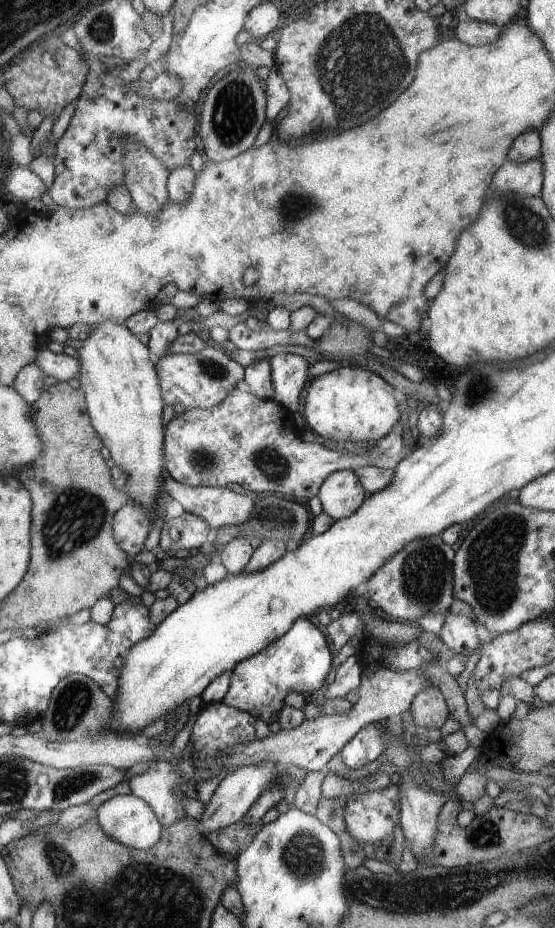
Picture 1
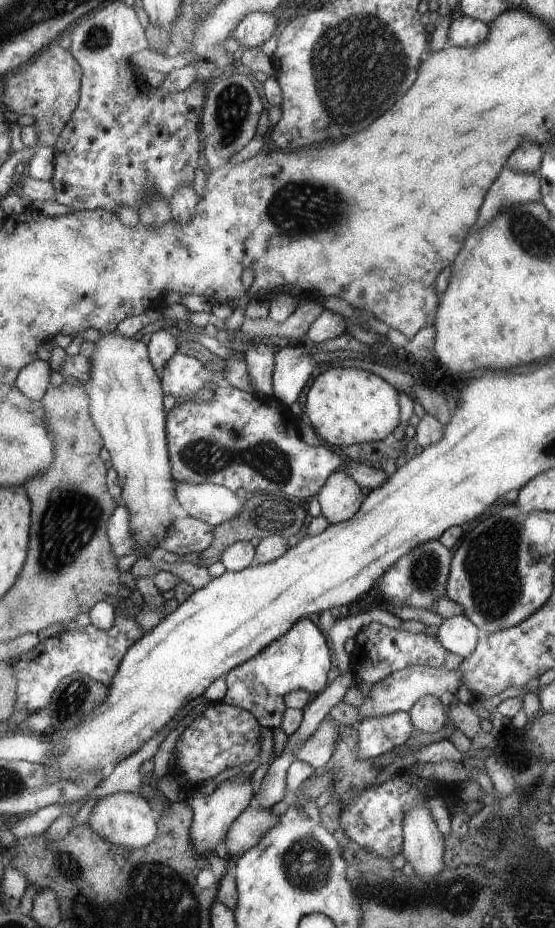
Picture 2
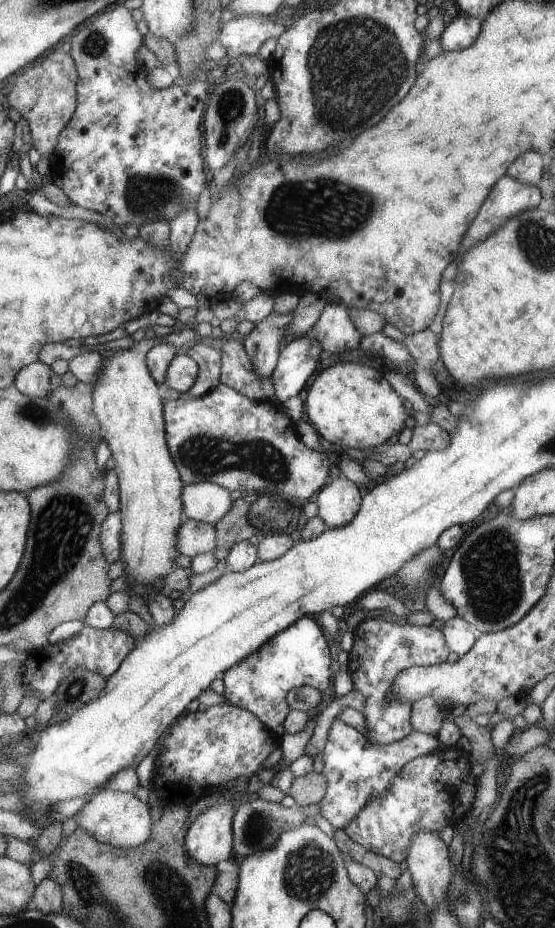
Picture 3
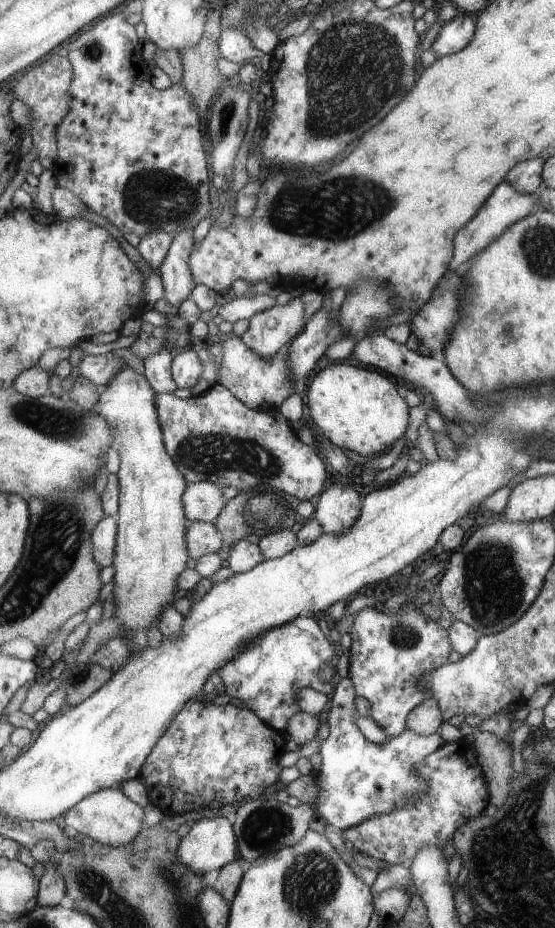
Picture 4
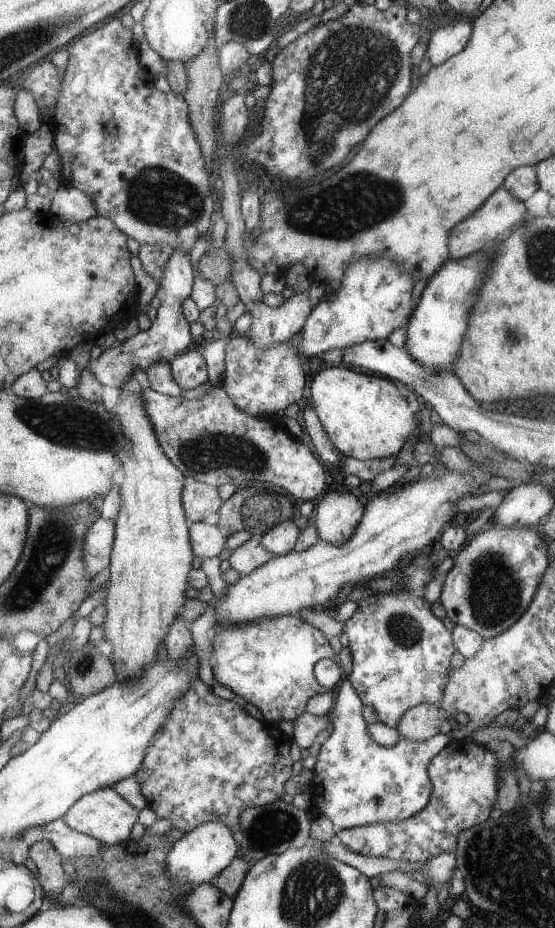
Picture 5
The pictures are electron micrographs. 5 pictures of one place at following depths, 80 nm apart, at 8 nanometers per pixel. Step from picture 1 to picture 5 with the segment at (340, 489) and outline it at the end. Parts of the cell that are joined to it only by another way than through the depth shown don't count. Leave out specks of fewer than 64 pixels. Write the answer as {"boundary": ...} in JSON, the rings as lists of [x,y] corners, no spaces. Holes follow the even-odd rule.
{"boundary":[[[327,492],[315,502],[313,523],[319,540],[343,545],[361,524],[364,506],[348,492]]]}

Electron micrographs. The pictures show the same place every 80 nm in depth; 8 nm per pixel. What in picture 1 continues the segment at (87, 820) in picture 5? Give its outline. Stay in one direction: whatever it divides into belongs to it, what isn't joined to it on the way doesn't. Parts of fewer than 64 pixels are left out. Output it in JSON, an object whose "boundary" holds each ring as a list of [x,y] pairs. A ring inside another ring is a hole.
{"boundary":[[[116,795],[105,801],[95,812],[94,820],[117,843],[133,849],[148,850],[161,840],[164,825],[153,807],[136,795]]]}

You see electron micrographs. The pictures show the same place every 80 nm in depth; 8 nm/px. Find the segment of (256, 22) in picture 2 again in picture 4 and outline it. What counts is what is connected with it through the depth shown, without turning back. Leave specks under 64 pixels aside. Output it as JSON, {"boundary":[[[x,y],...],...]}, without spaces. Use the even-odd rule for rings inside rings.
{"boundary":[[[227,27],[221,32],[219,54],[220,57],[230,62],[243,65],[248,62],[256,62],[262,52],[252,46],[245,31]]]}

